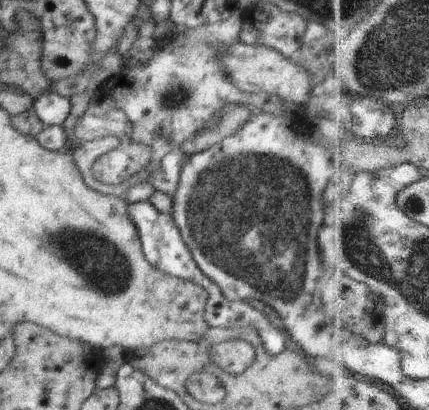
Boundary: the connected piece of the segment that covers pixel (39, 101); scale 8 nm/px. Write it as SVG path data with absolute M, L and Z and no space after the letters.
M50 89L35 99L33 107L45 126L61 125L74 109L70 98Z

